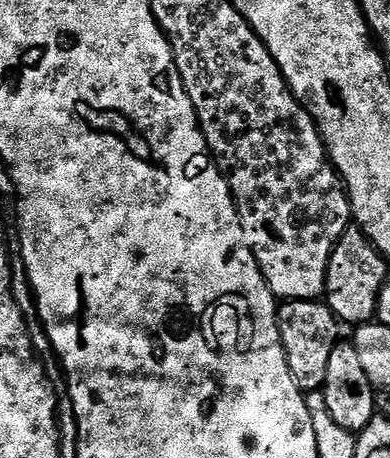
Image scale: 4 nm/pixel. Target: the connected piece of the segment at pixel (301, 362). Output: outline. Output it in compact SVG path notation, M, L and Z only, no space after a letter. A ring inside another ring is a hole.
M284 301L279 306L279 331L285 348L285 356L289 360L289 372L293 372L293 380L297 380L300 390L310 392L322 390L325 384L325 372L329 369L329 356L333 356L333 348L341 341L341 323L335 313L328 308L326 301L309 302Z

